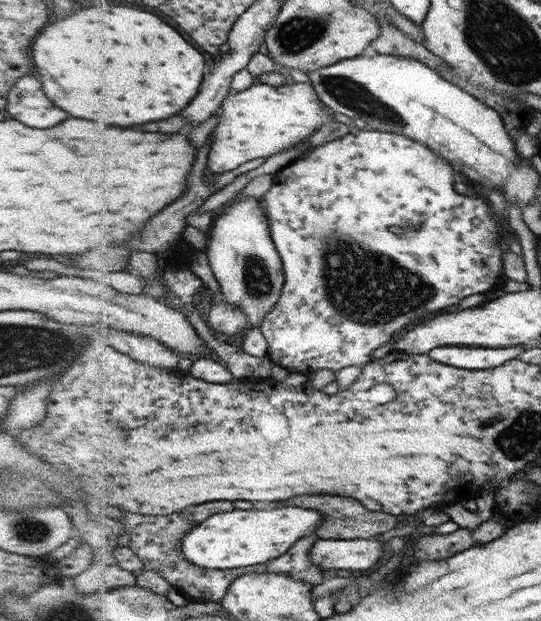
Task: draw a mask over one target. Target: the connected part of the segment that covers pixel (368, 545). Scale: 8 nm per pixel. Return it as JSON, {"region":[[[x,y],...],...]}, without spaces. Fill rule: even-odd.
{"region":[[[319,537],[311,559],[324,571],[330,569],[351,572],[367,571],[380,562],[383,542],[372,539],[325,539]]]}

